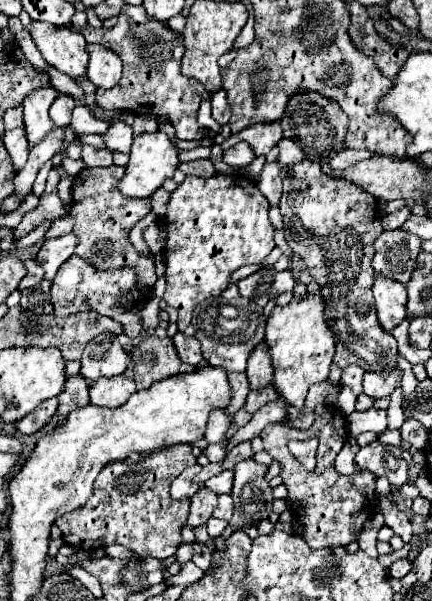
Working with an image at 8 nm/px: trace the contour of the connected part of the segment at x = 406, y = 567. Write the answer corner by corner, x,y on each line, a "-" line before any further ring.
404,557
404,559
398,559
396,563
392,563
392,567
390,567
390,575
394,577
394,579
402,579
406,573
410,571
410,561

